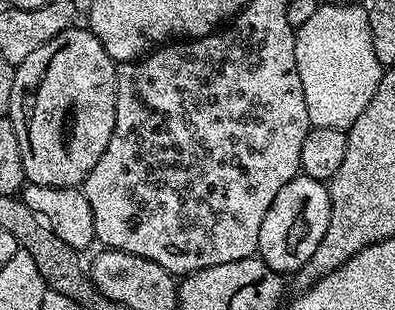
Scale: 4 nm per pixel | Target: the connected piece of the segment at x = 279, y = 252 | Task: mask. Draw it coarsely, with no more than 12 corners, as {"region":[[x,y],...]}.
{"region":[[297,176],[261,222],[261,260],[293,275],[331,218],[324,182]]}

